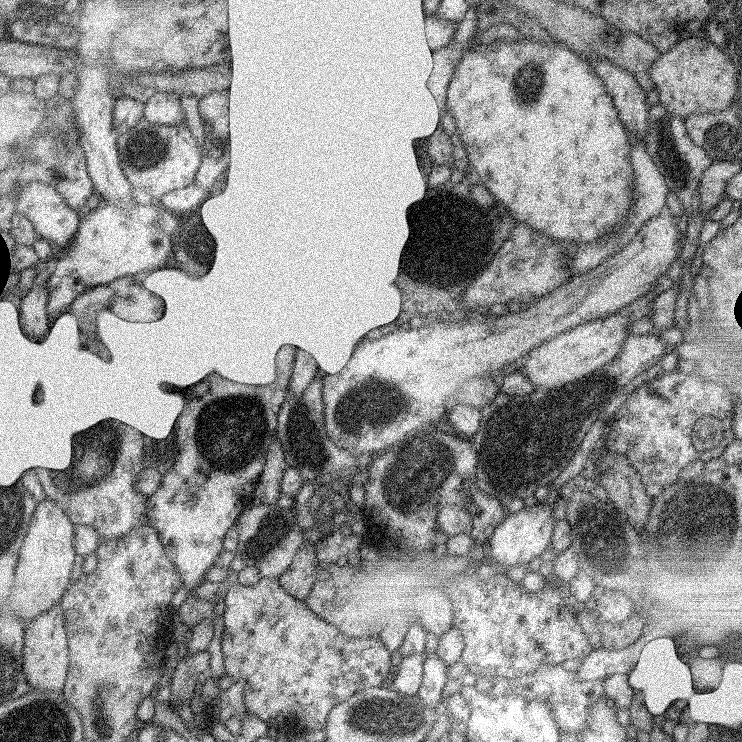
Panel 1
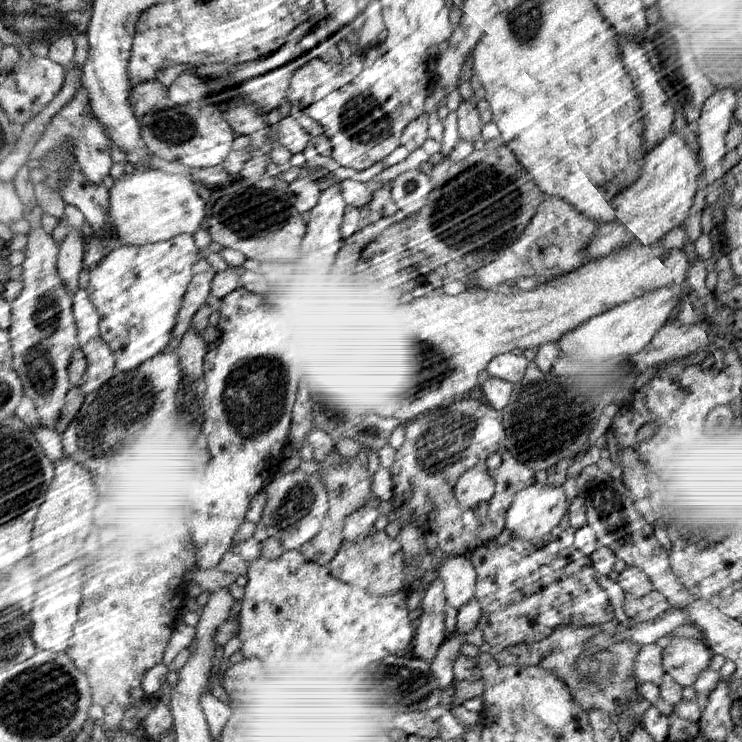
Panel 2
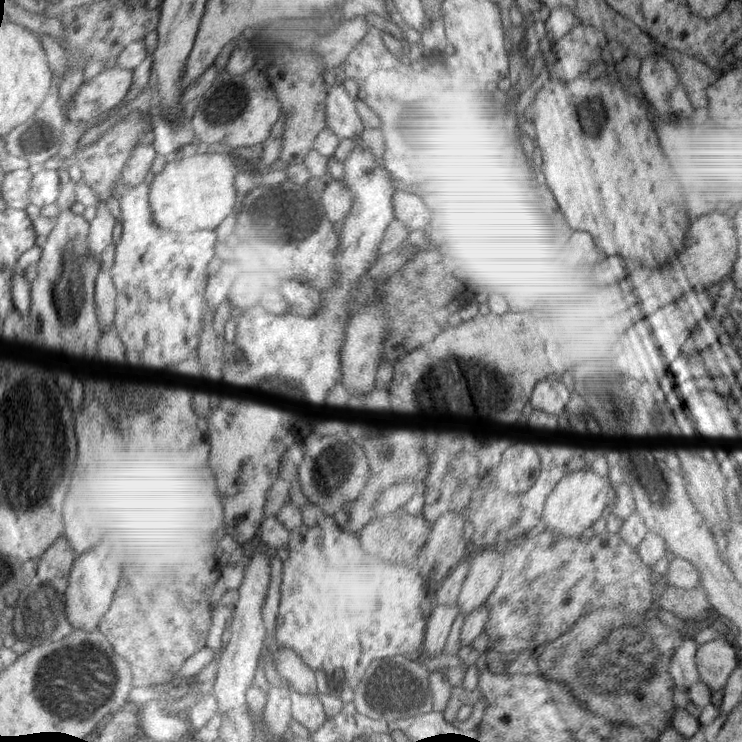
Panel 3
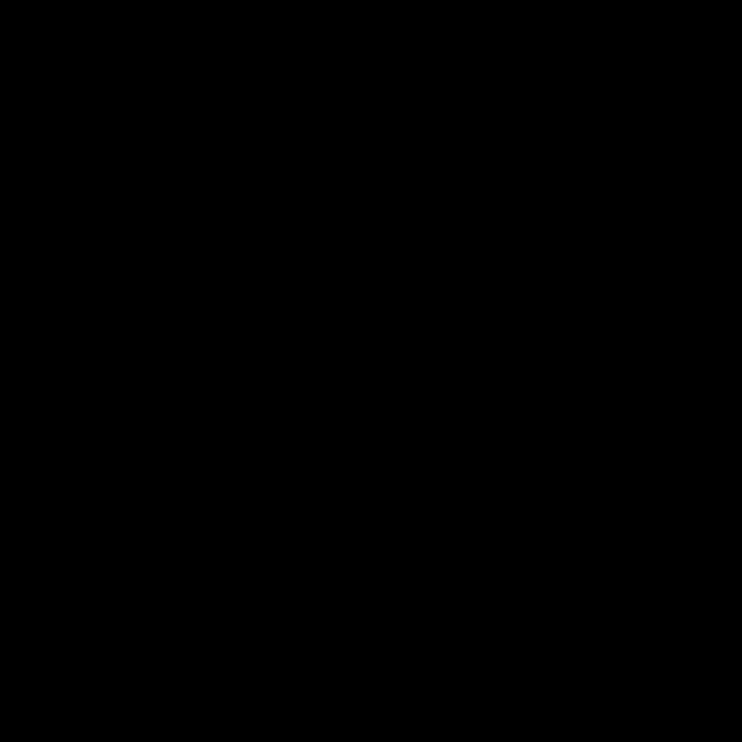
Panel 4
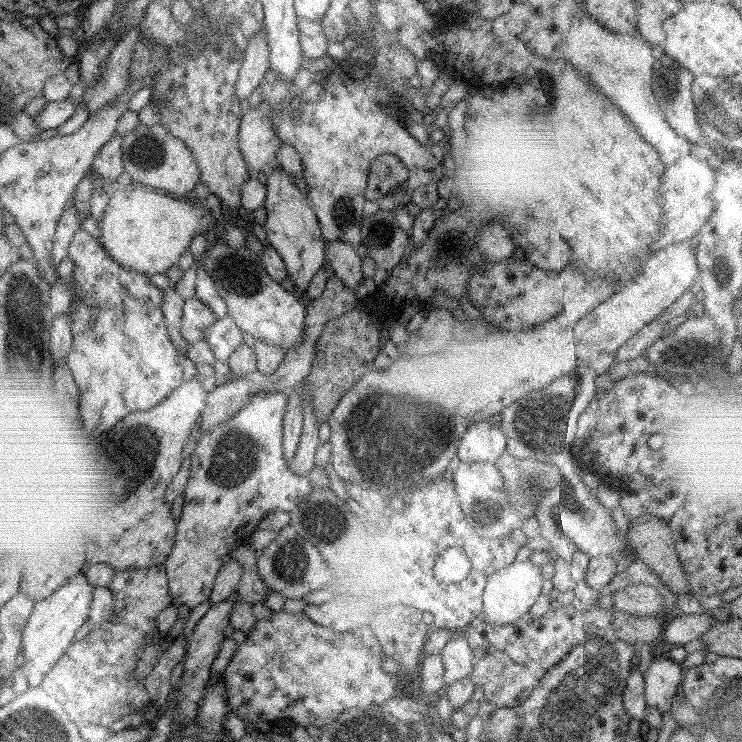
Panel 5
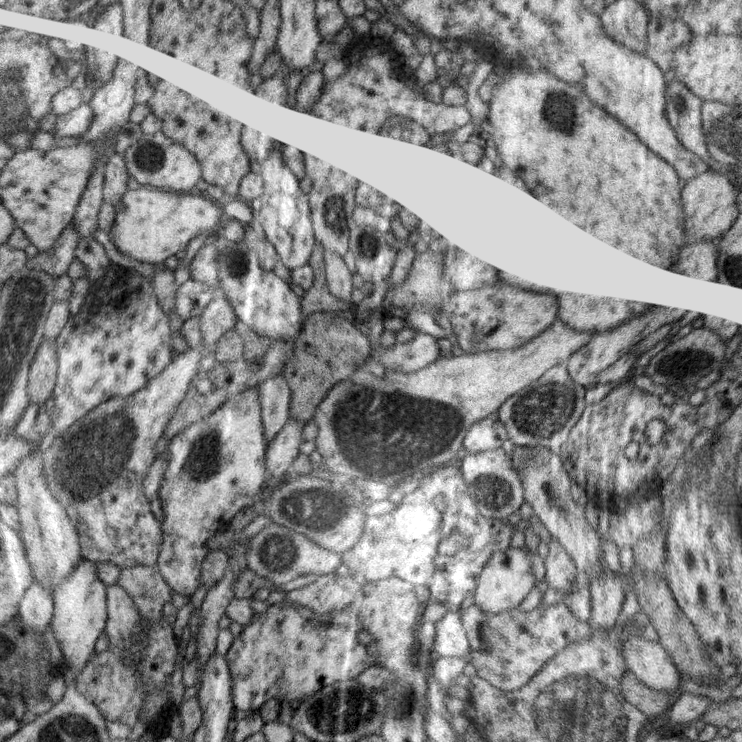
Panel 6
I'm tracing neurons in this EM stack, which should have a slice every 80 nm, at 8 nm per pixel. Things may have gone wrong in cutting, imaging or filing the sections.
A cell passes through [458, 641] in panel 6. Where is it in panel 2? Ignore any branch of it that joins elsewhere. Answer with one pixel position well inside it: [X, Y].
[459, 575]

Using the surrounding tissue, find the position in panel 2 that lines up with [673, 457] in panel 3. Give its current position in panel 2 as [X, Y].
[624, 474]

